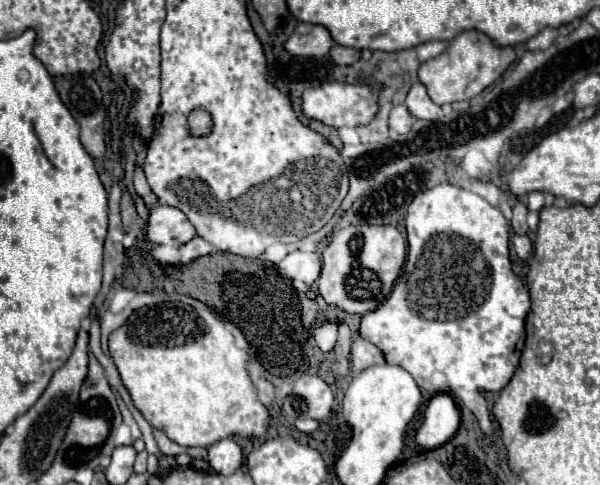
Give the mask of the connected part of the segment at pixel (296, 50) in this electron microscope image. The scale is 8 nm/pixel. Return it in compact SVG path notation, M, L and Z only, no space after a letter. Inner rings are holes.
M298 23L294 33L286 41L286 51L296 57L324 57L328 55L332 45L334 41L326 27Z

